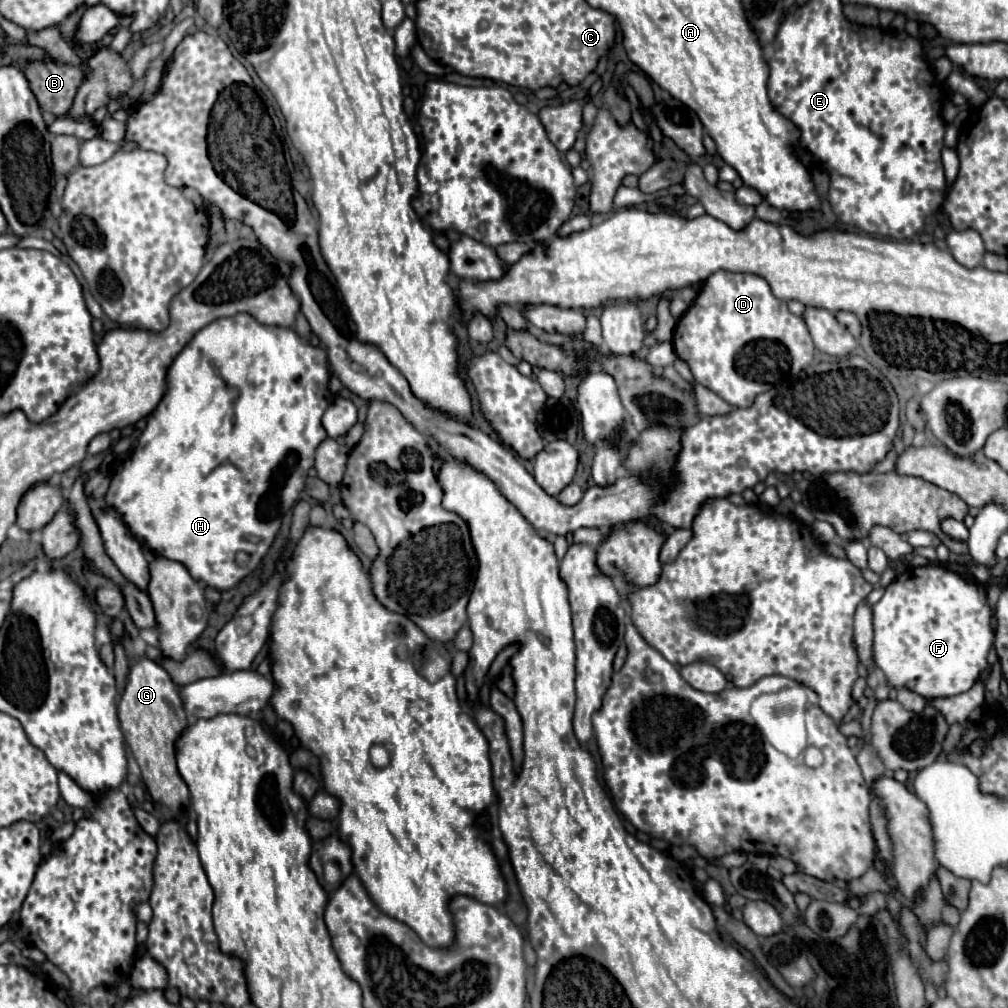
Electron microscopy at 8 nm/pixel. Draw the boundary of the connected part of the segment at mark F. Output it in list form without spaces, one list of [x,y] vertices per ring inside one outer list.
[[[939,563],[911,567],[885,587],[883,597],[873,607],[873,661],[885,673],[891,687],[907,687],[927,699],[965,693],[979,681],[981,673],[989,665],[987,657],[995,645],[991,615],[993,611],[985,589],[965,575]]]

